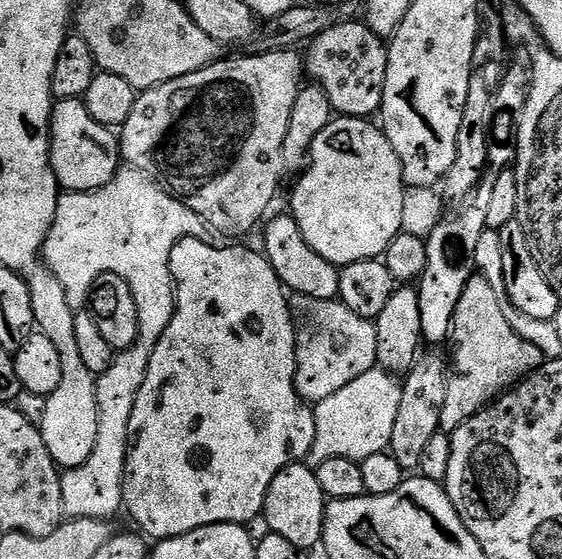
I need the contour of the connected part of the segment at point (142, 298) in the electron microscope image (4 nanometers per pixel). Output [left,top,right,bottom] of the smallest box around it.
[42,173,210,520]

